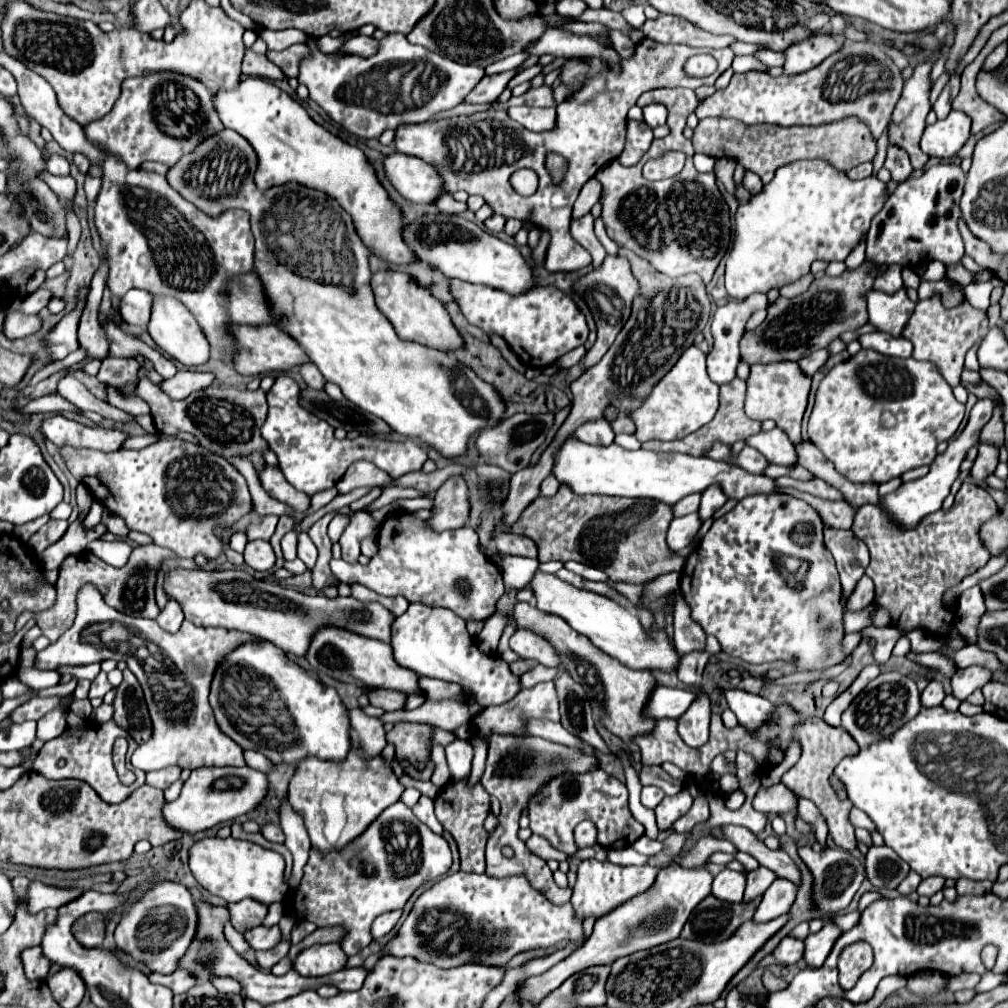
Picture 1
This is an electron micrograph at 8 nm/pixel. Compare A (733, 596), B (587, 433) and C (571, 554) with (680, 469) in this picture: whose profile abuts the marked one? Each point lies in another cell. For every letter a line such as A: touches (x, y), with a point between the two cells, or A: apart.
A: touches (758, 493)
B: touches (591, 443)
C: touches (615, 496)

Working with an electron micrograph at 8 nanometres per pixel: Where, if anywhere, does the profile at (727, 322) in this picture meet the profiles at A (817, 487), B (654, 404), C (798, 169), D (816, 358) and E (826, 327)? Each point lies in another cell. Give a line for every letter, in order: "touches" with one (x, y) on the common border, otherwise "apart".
A: apart
B: touches (708, 373)
C: touches (748, 296)
D: apart
E: touches (739, 344)

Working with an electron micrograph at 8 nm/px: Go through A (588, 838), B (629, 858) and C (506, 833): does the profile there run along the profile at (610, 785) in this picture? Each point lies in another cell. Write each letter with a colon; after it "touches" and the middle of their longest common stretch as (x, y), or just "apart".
A: touches (579, 824)
B: touches (619, 848)
C: touches (559, 775)

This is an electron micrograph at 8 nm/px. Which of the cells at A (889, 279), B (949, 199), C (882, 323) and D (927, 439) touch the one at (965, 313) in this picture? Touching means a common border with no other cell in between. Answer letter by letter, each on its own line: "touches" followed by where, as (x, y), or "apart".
A: apart
B: apart
C: touches (908, 319)
D: touches (936, 368)

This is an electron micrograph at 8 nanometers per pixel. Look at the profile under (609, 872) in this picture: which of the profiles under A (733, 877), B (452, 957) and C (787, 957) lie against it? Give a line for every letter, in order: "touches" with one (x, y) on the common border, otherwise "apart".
A: apart
B: touches (575, 911)
C: apart

